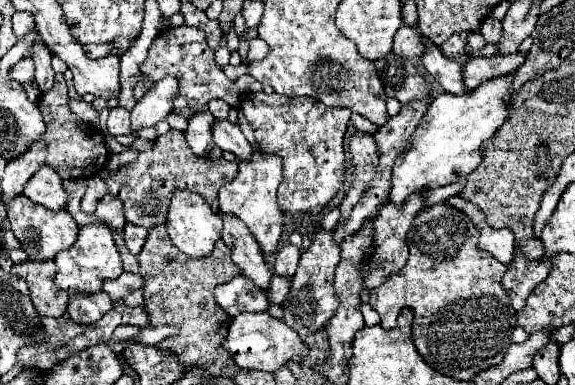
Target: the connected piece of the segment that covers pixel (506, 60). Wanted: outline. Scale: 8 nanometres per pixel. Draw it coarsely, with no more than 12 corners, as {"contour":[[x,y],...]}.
{"contour":[[525,54],[473,58],[463,66],[463,84],[477,84],[517,70]]}

